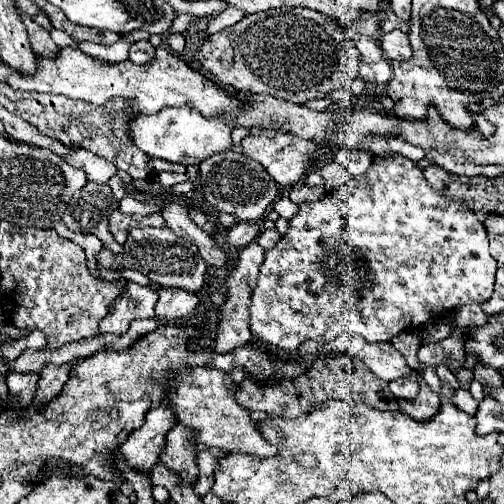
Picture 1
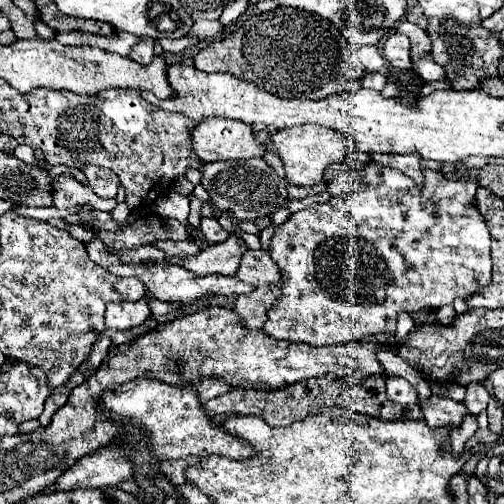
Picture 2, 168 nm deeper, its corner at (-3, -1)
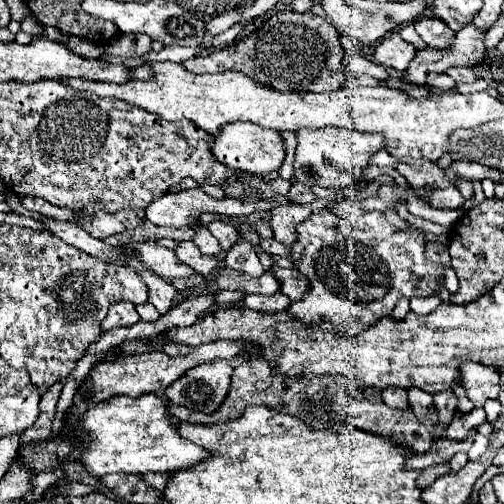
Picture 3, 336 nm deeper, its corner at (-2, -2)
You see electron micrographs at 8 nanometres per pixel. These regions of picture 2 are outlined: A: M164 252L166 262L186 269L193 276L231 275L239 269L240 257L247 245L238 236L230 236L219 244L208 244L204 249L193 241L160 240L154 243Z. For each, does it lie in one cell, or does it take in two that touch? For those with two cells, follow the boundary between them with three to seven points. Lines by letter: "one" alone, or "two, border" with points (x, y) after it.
A: two, border (201, 249), (192, 255), (167, 255), (165, 257)

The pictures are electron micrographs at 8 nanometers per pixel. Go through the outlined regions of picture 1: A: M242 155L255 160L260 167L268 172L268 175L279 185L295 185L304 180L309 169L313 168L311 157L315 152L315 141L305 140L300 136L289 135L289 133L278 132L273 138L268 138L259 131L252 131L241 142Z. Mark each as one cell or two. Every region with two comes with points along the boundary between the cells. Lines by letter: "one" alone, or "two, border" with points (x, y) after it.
A: one

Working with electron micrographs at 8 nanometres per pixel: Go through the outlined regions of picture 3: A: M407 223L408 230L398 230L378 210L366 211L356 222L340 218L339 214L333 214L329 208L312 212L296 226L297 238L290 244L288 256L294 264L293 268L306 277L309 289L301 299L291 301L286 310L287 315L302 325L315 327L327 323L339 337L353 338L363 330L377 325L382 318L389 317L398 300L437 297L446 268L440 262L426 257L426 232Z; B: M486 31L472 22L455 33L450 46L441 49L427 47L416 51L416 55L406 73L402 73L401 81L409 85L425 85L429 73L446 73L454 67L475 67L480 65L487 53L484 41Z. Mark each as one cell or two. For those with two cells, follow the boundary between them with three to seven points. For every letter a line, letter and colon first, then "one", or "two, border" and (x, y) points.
A: one
B: one

